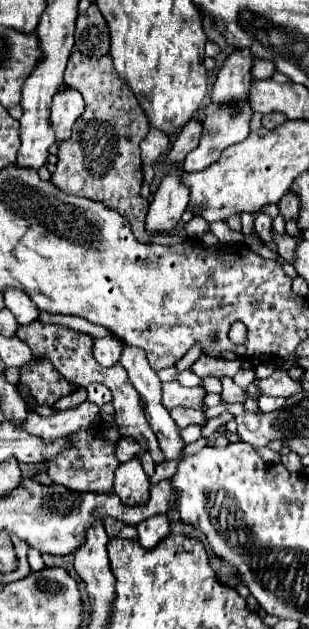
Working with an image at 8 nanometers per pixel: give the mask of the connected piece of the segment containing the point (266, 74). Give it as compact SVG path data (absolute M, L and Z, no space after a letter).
M254 59L252 65L252 83L258 79L270 79L274 75L276 67L272 67L272 63L268 63L268 59Z

